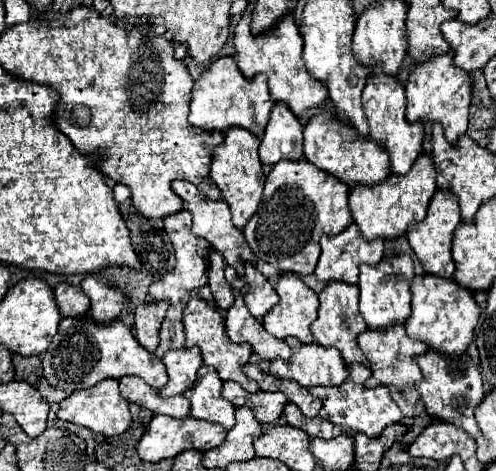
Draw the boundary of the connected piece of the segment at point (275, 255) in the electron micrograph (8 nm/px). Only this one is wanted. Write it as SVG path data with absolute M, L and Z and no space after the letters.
M279 160L265 180L259 210L243 228L245 240L257 258L275 268L297 276L313 274L321 254L321 236L339 234L353 222L347 196L349 188L345 182L325 174L307 160Z

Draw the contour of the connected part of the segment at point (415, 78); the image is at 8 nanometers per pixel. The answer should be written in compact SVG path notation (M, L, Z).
M449 50L443 56L435 56L433 60L413 62L405 90L407 90L407 120L409 122L417 122L417 120L441 122L445 130L445 138L451 144L457 142L457 138L467 132L473 76L453 66L453 50Z

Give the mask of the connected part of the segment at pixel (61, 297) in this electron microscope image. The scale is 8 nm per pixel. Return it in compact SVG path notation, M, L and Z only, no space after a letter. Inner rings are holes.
M61 282L55 288L55 300L63 316L83 316L89 312L89 296L67 282Z

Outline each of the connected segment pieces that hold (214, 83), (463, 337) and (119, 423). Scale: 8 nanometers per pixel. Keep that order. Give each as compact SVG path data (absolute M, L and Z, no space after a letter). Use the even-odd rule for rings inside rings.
M221 56L215 58L213 64L209 64L203 70L199 80L195 80L189 122L203 130L221 130L221 132L227 132L231 126L241 126L253 132L257 138L261 138L269 122L271 108L273 108L273 100L267 88L267 76L257 74L245 80L241 70L237 68L235 58Z
M419 274L411 280L411 316L405 326L411 338L425 340L425 344L441 354L461 354L473 340L473 330L479 320L479 306L473 292L455 284L453 278L439 278L433 274Z
M107 378L99 384L95 384L89 390L77 390L73 394L69 394L61 404L59 404L59 412L57 412L59 420L67 420L67 422L75 422L79 426L85 426L97 434L103 436L117 436L123 434L129 424L131 424L131 412L129 412L129 400L125 400L119 394L119 380L117 378Z

